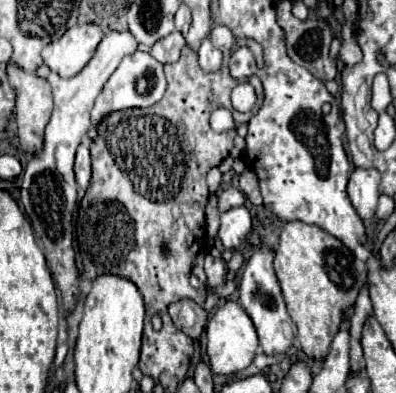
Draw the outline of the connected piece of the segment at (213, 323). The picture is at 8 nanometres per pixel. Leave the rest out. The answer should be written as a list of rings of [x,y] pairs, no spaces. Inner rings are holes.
[[[225,301],[215,315],[207,321],[205,327],[207,333],[207,357],[209,357],[209,367],[217,375],[233,375],[243,371],[245,367],[251,365],[255,351],[257,351],[257,333],[255,327],[249,319],[249,315],[241,309],[239,303],[235,301]]]

